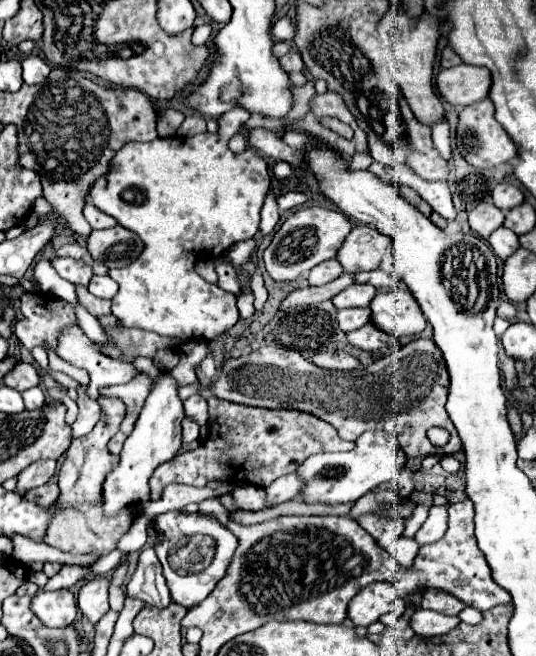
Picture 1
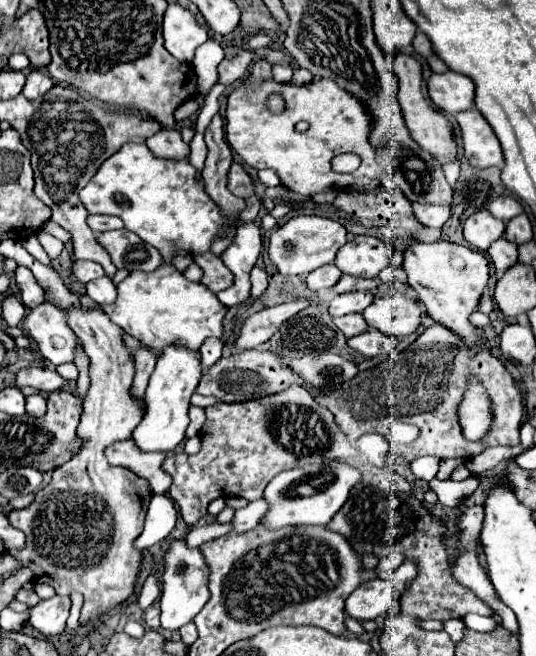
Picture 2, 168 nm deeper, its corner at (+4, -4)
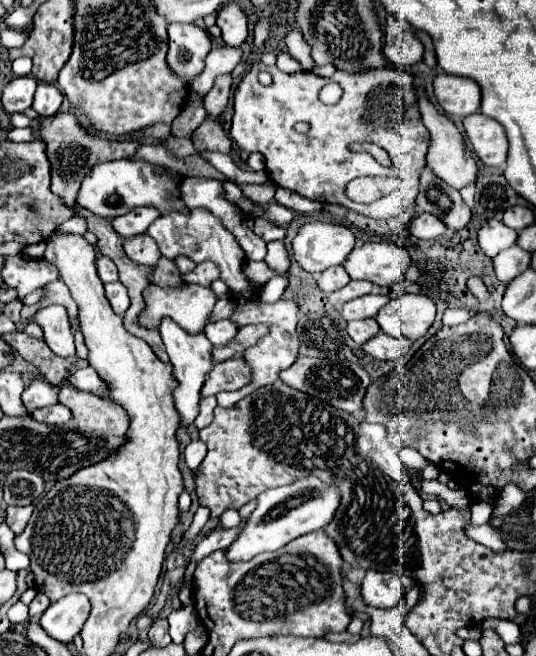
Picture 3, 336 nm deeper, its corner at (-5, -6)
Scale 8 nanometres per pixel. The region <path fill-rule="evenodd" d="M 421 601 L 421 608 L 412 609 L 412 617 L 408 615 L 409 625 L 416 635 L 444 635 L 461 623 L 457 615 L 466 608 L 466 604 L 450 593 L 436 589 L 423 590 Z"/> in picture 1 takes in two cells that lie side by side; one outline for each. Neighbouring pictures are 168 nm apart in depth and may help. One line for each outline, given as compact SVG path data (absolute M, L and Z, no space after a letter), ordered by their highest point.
M436 589L423 590L421 601L421 609L432 610L450 616L457 616L460 611L466 608L466 604L459 601L457 597Z
M412 609L414 615L408 615L409 625L416 635L436 637L444 635L461 623L457 616L437 613L432 610Z

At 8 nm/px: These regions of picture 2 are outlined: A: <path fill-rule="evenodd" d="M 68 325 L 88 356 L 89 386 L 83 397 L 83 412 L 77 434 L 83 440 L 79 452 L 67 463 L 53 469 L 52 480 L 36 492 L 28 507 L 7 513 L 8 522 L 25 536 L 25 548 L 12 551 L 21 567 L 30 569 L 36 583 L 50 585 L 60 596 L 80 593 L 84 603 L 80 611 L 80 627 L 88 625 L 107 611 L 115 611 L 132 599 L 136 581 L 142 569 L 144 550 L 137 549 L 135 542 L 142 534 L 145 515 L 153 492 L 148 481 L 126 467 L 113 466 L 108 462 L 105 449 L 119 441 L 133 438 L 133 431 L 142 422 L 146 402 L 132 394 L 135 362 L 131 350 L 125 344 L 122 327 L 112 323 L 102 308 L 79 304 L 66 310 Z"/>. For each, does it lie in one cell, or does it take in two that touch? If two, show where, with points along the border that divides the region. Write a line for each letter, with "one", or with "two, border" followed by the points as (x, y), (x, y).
A: one

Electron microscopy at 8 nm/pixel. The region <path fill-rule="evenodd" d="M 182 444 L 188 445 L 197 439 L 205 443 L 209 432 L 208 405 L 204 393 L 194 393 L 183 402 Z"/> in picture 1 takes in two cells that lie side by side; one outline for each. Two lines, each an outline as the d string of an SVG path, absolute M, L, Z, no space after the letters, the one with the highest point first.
M194 393L183 402L184 418L197 422L199 426L199 441L205 443L209 432L208 405L204 393Z
M183 418L182 420L182 432L181 432L181 441L182 444L188 445L193 441L199 440L199 426L197 422L190 420L189 418Z

